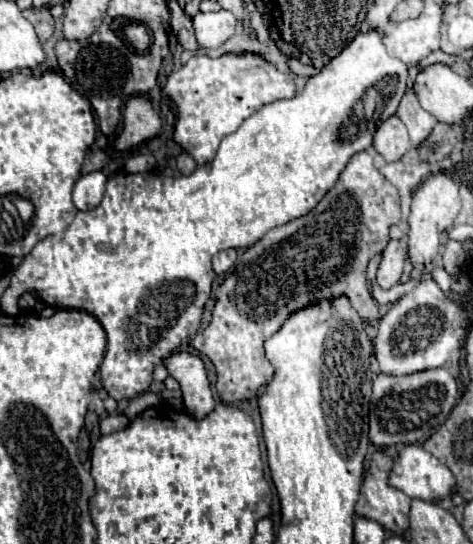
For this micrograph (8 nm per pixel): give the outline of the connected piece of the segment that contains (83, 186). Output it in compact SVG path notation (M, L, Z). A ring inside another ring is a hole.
M93 171L83 175L73 187L73 203L77 209L93 209L101 203L105 191L105 175L101 171Z

